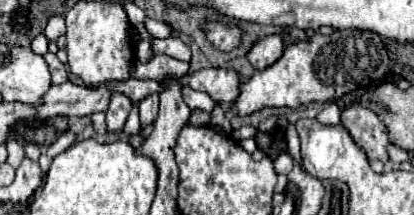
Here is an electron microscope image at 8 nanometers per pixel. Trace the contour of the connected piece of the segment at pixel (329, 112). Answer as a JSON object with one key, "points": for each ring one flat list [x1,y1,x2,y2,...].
{"points":[[330,103,316,115,316,119,324,125,336,125,336,123,340,123,340,113,342,113,340,107,336,103]]}

